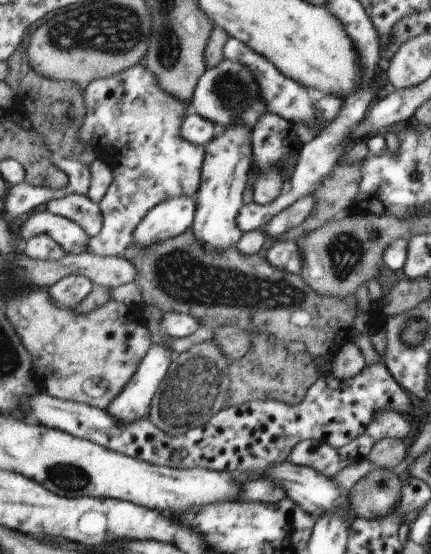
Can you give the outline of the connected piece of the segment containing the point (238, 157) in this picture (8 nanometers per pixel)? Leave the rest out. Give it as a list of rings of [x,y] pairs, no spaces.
[[[231,125],[219,131],[217,136],[206,146],[207,156],[204,160],[202,183],[195,195],[196,215],[193,234],[210,251],[228,249],[237,245],[245,234],[238,225],[238,216],[245,206],[244,194],[250,181],[254,165],[254,146],[251,125]]]

